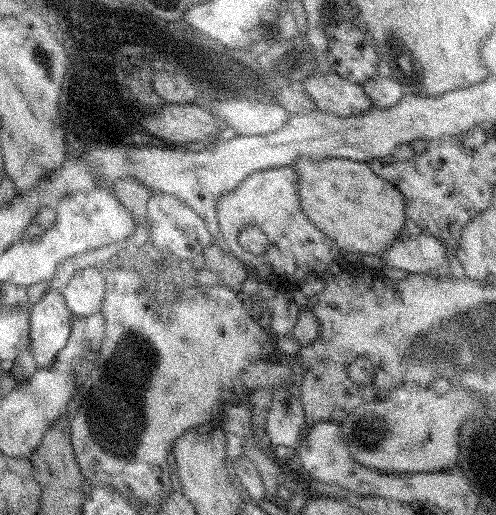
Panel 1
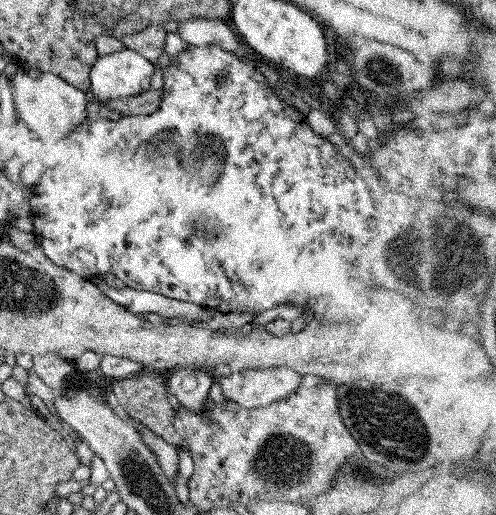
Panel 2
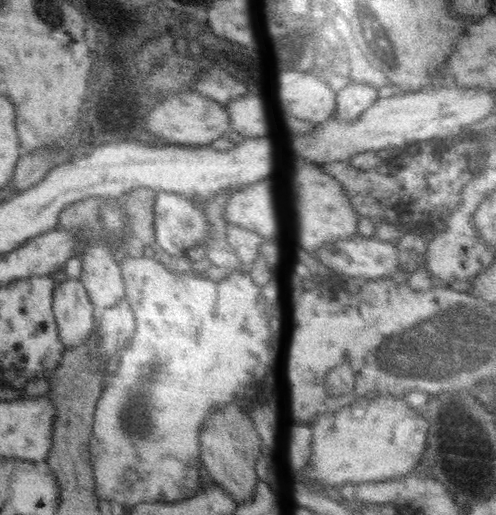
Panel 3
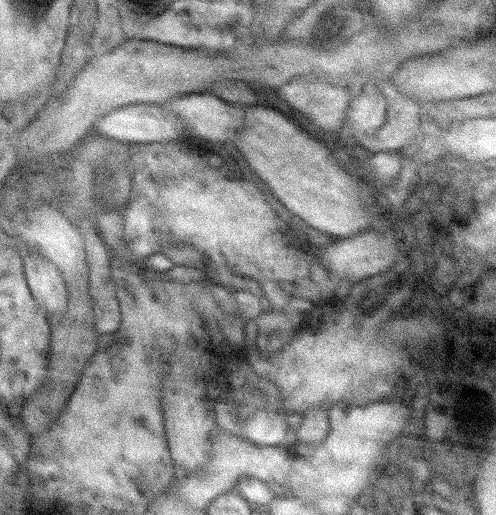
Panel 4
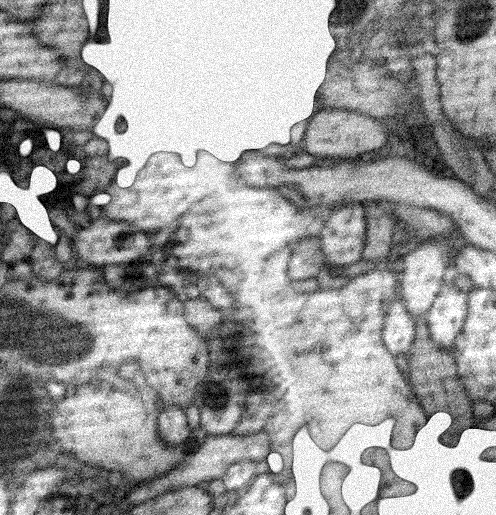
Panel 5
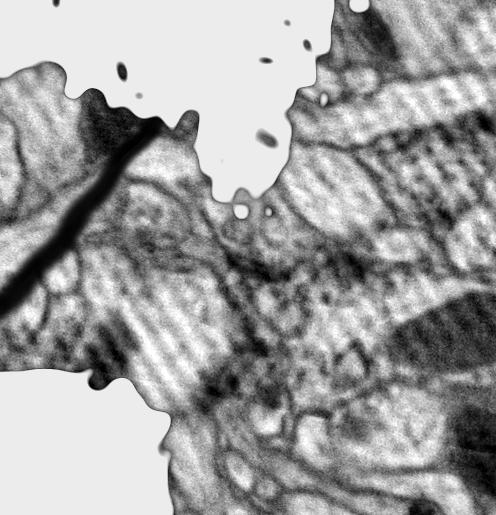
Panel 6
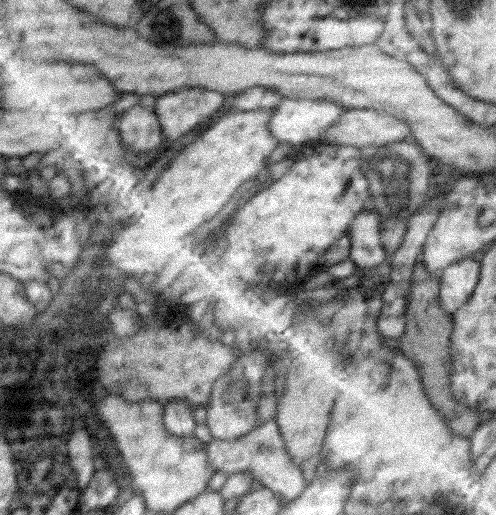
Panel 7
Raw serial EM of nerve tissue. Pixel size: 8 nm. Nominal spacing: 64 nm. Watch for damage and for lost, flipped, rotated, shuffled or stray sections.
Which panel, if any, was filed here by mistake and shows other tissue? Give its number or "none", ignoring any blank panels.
2

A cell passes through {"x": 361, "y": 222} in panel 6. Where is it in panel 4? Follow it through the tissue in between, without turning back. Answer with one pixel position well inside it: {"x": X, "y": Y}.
{"x": 300, "y": 171}

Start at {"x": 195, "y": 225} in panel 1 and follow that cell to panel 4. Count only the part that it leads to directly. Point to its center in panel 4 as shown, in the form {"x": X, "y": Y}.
{"x": 142, "y": 221}

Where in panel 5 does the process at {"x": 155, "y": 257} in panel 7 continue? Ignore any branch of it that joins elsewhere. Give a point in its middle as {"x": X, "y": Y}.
{"x": 102, "y": 242}

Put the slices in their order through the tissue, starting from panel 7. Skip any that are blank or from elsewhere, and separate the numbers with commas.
7, 4, 5, 3, 6, 1

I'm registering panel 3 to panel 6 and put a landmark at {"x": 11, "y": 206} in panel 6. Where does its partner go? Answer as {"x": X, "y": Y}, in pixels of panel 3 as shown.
{"x": 5, "y": 187}

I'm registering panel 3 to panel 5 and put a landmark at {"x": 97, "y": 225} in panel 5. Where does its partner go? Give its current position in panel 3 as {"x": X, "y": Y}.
{"x": 359, "y": 240}

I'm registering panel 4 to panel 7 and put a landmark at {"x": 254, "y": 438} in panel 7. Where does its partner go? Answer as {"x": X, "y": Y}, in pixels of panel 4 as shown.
{"x": 236, "y": 444}

